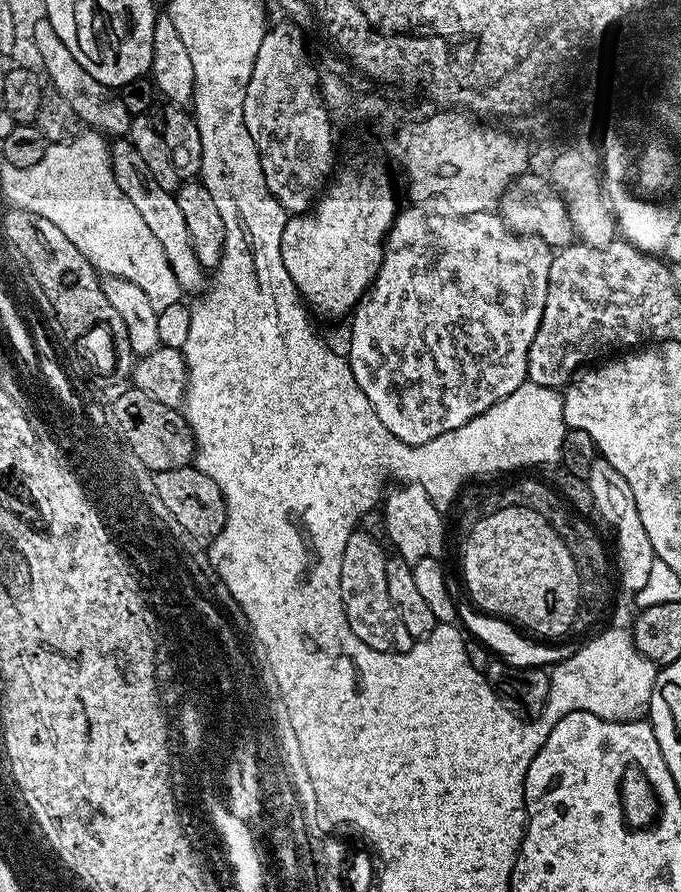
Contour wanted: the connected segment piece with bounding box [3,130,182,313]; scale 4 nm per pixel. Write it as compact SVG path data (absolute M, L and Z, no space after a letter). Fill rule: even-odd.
M81 131L63 144L48 144L34 166L8 166L3 170L5 198L16 208L41 216L45 225L58 226L97 273L117 276L138 286L138 290L146 290L146 298L158 313L166 306L181 303L180 287L166 262L166 254L158 246L158 238L150 234L150 226L146 226L142 214L134 210L114 178L110 144L101 133Z

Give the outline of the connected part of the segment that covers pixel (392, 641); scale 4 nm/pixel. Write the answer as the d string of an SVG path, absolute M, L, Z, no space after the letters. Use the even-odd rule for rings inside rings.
M359 530L353 532L346 542L340 575L342 606L346 610L350 630L362 638L366 646L379 652L405 652L412 648L414 641L398 610L394 610L394 602L390 602L390 594L386 590L386 551L383 547L385 545L381 541Z

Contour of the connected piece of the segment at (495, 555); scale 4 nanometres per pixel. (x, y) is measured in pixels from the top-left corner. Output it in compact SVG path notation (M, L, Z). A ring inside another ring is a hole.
M522 506L503 508L481 518L467 529L465 536L468 537L464 540L462 583L476 608L503 618L540 638L564 638L568 631L573 631L576 612L580 608L578 570L566 542L542 513Z

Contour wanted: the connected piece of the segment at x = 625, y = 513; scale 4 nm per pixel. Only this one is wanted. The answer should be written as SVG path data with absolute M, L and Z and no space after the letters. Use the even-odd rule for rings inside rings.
M602 458L590 466L590 474L586 481L588 492L592 495L592 504L596 512L616 531L616 552L614 548L614 572L618 577L618 584L633 594L641 590L649 577L650 566L657 560L654 550L650 546L650 538L646 538L646 529L642 526L642 518L638 514L638 506L634 502L634 493L630 491L630 482L610 466Z

